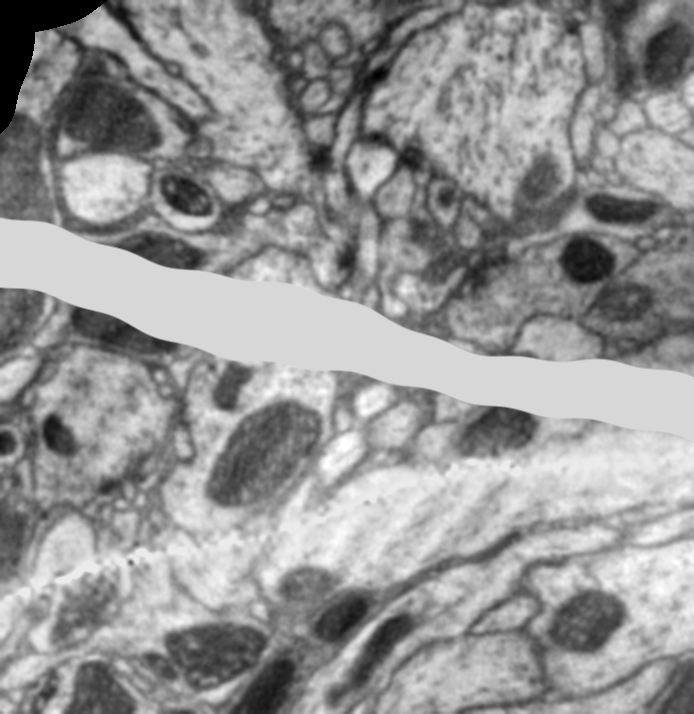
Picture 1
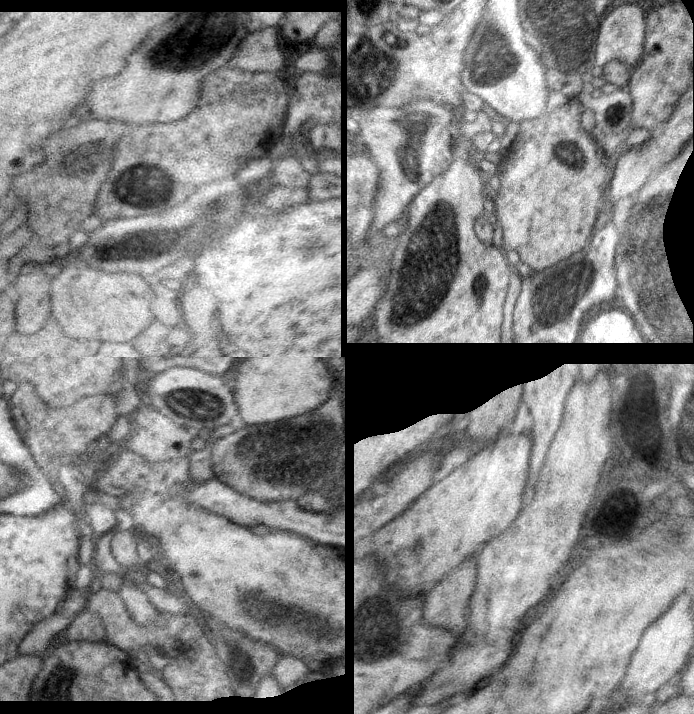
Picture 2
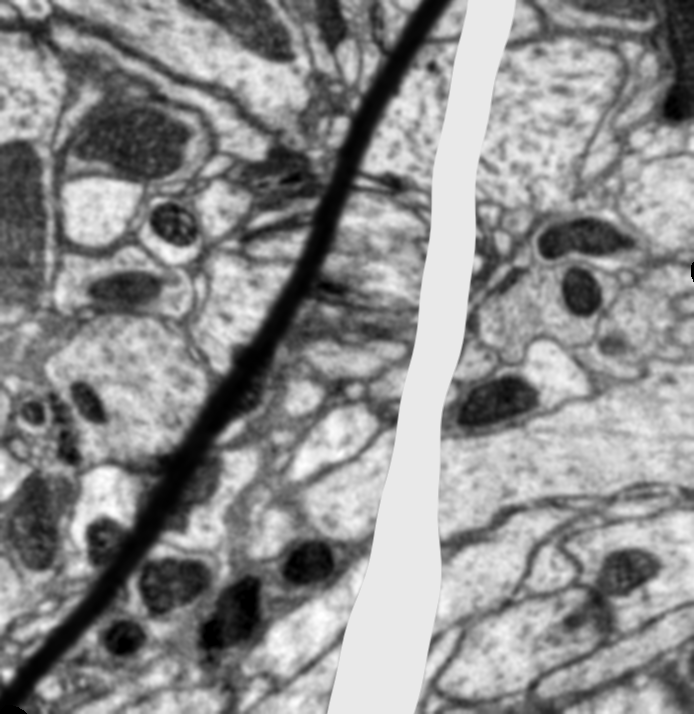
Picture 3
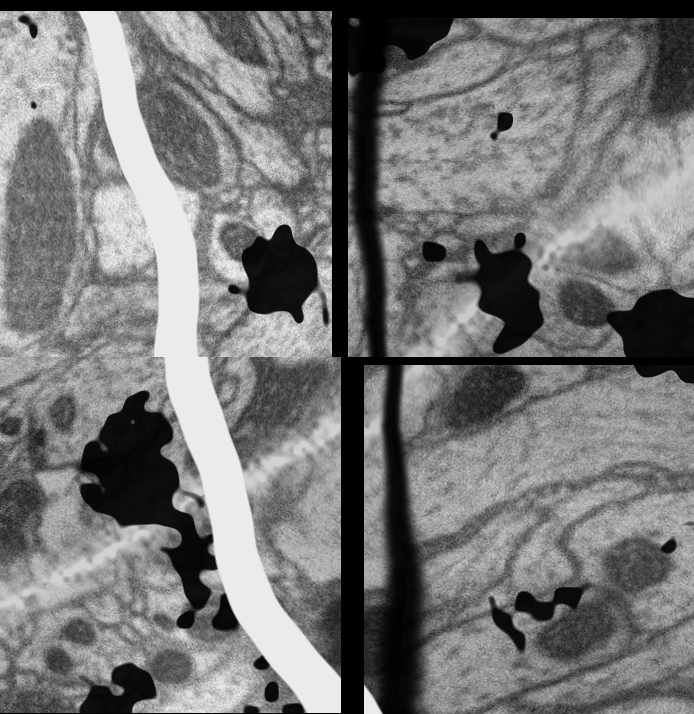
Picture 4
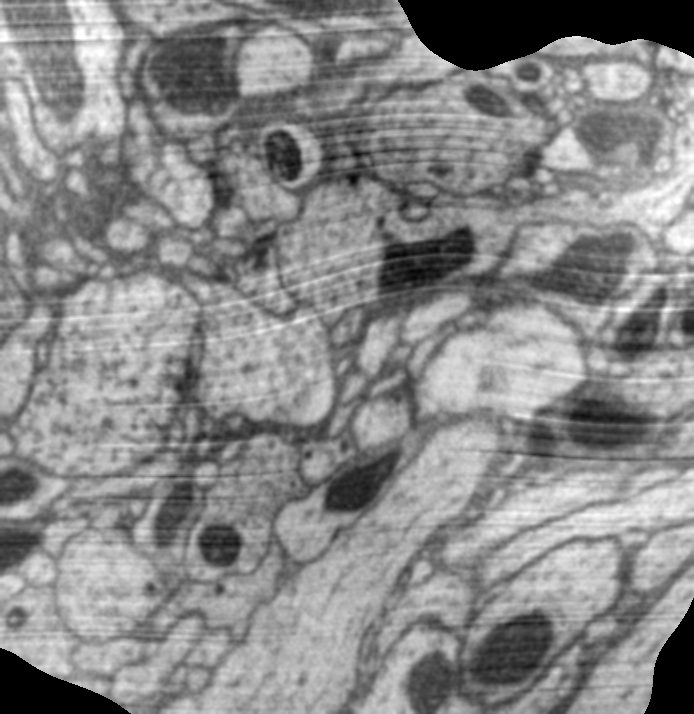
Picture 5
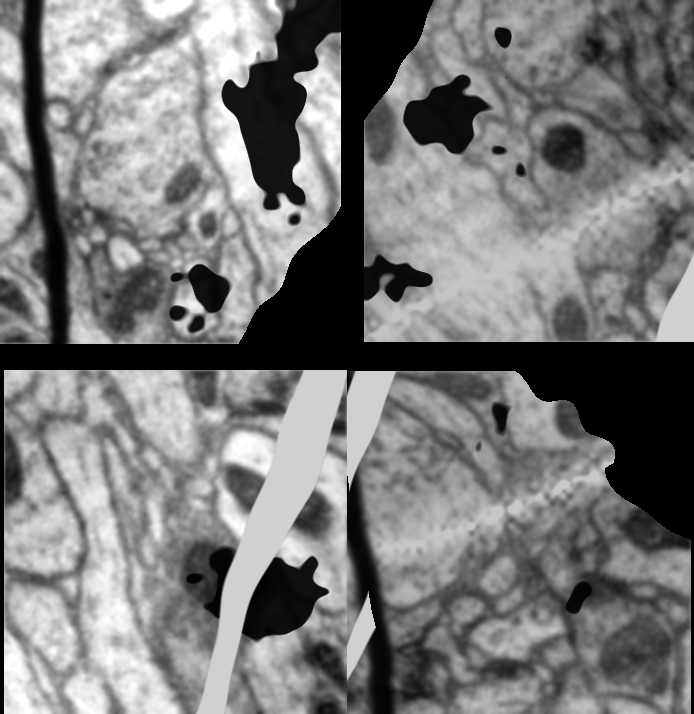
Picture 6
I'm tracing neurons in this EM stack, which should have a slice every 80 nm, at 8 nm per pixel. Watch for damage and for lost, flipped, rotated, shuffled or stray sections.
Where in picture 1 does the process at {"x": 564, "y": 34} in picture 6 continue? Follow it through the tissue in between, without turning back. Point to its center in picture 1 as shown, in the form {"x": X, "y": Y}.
{"x": 658, "y": 164}

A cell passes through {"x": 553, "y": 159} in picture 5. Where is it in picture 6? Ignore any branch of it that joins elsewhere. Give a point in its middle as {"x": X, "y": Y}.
{"x": 122, "y": 254}

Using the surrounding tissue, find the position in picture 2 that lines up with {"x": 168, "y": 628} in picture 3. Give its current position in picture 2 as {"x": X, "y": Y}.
{"x": 673, "y": 381}

